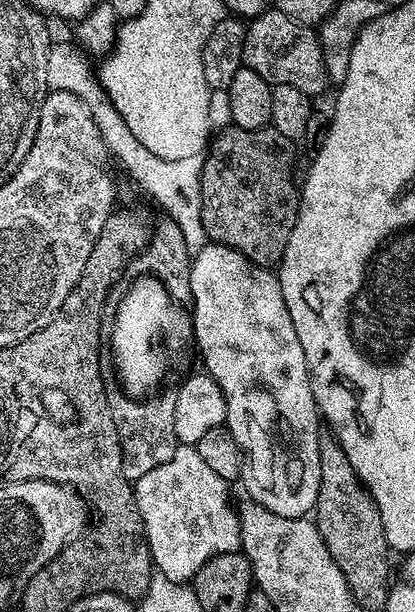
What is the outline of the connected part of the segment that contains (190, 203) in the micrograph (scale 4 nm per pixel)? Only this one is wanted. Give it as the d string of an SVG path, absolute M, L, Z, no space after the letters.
M74 43L52 44L48 55L47 81L52 90L71 92L79 96L92 111L92 120L99 128L110 154L123 165L128 175L151 197L153 197L170 215L170 220L177 223L184 235L190 256L197 255L207 242L206 231L202 223L202 169L205 160L204 152L195 153L192 157L183 157L167 161L151 153L136 140L119 111L106 97L100 78L93 72L88 63L88 56Z

